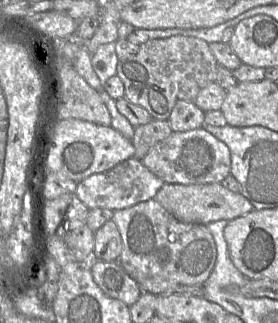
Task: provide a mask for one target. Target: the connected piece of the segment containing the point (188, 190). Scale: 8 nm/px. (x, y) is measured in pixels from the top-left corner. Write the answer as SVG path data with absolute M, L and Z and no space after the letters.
M164 183L156 193L155 199L174 217L185 223L207 225L222 219L230 221L255 209L241 193L232 192L221 183L192 185Z

